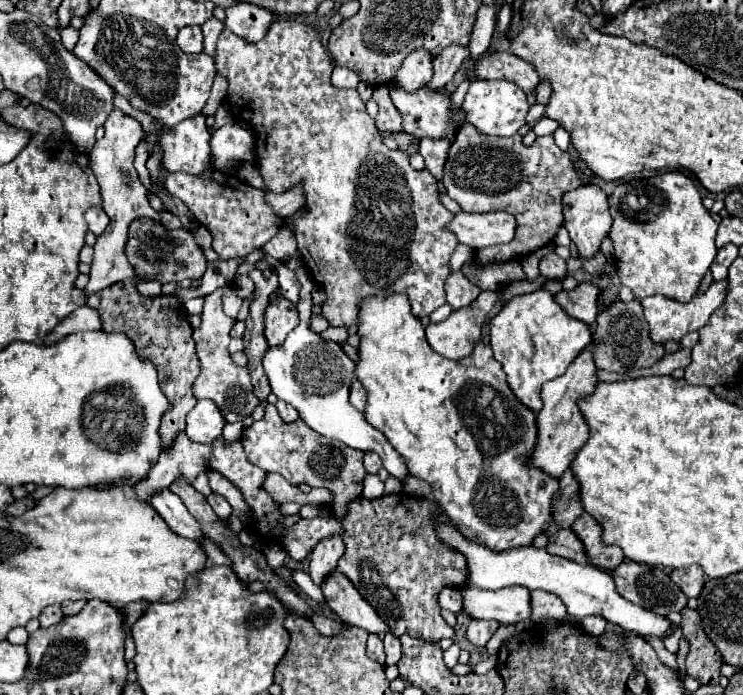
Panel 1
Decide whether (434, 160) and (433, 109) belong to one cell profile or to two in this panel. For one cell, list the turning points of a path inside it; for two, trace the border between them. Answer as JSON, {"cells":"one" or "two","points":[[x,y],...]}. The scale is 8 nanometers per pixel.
{"cells":"two","points":[[420,139],[448,138],[450,141]]}

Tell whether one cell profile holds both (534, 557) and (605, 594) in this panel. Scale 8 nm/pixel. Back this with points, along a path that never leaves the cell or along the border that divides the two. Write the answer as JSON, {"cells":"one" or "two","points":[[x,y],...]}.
{"cells":"one","points":[[545,572]]}

